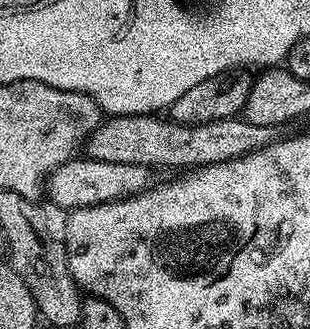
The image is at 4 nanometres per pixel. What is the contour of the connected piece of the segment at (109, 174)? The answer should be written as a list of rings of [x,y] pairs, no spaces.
[[[72,157],[48,175],[45,182],[45,195],[48,195],[46,198],[50,206],[61,207],[70,213],[78,207],[92,207],[98,203],[115,203],[116,200],[126,198],[128,195],[138,195],[152,182],[151,175],[153,175],[152,168],[141,165],[121,165],[117,161]]]

